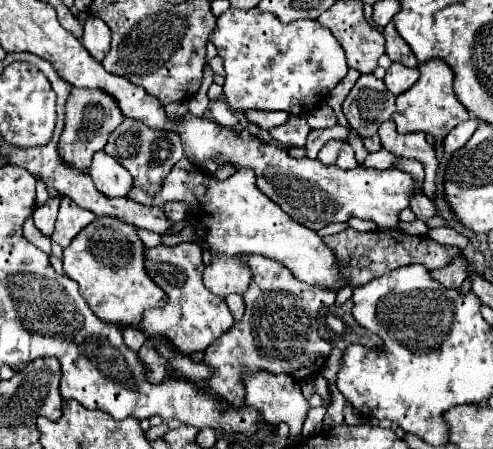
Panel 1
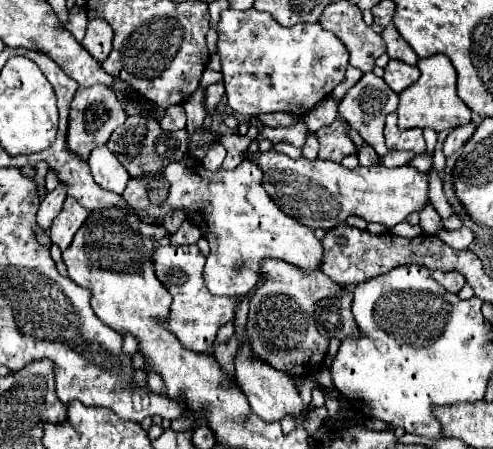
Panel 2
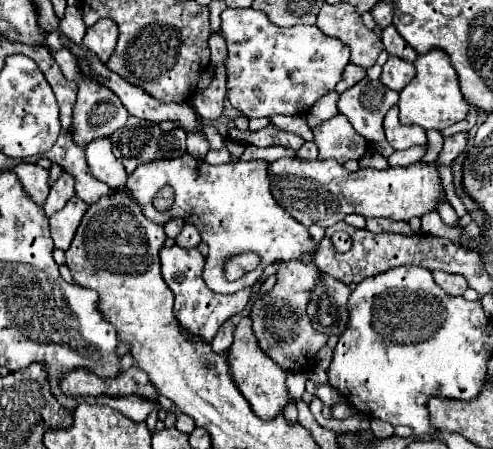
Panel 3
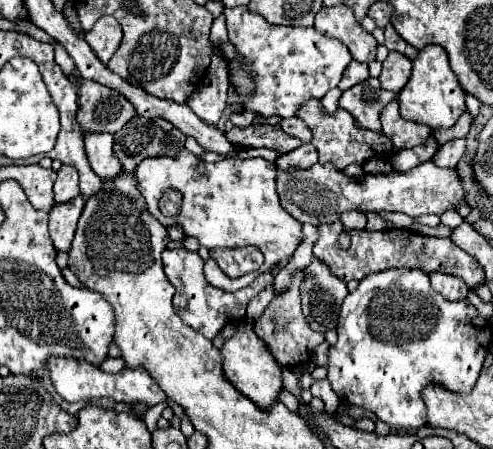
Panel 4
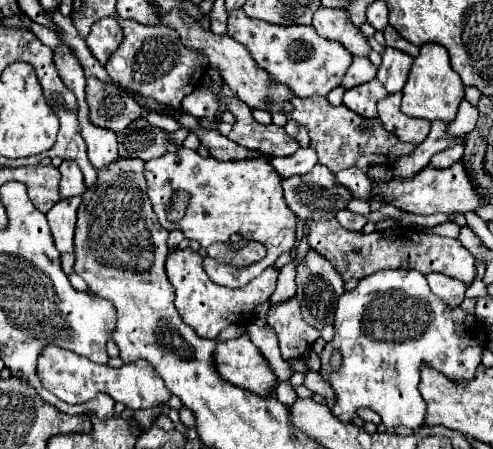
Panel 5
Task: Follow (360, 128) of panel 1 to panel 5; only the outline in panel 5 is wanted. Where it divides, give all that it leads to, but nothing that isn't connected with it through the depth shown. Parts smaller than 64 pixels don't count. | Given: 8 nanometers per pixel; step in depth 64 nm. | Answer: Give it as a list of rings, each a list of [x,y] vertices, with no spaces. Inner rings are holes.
[[[370,80],[362,86],[354,86],[354,88],[346,90],[342,102],[344,102],[344,106],[348,106],[350,110],[354,110],[360,116],[376,118],[376,102],[380,98],[384,98],[386,94],[388,94],[386,88],[378,80]]]

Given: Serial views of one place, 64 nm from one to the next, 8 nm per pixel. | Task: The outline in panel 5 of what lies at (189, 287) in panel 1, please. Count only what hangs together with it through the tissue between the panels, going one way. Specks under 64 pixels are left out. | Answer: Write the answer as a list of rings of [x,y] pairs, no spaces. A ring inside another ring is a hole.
[[[190,248],[186,250],[172,250],[168,260],[166,260],[166,274],[170,284],[176,290],[176,308],[182,316],[182,320],[192,326],[198,336],[202,338],[216,338],[224,328],[232,326],[232,324],[240,324],[246,322],[254,316],[256,308],[264,302],[268,302],[268,298],[272,296],[274,288],[276,288],[276,280],[280,274],[280,268],[270,266],[266,268],[258,278],[254,278],[252,282],[248,282],[242,288],[226,288],[220,284],[214,284],[208,274],[202,268],[202,256]]]

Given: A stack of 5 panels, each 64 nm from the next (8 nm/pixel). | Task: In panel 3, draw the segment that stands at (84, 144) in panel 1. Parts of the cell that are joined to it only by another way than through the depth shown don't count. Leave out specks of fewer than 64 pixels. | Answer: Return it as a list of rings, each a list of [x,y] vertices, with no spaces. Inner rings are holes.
[[[66,48],[58,50],[54,54],[54,60],[58,62],[58,66],[62,68],[62,74],[68,80],[74,80],[78,84],[78,100],[74,104],[74,116],[72,116],[72,130],[76,136],[76,142],[80,146],[88,144],[88,140],[94,138],[102,138],[102,136],[112,136],[112,132],[116,132],[118,128],[122,128],[128,120],[128,110],[124,108],[124,104],[120,102],[120,98],[116,94],[112,94],[108,88],[104,88],[102,84],[96,84],[94,80],[88,80],[82,76],[82,72],[78,70],[78,66],[74,64],[74,56],[70,52],[66,52]]]

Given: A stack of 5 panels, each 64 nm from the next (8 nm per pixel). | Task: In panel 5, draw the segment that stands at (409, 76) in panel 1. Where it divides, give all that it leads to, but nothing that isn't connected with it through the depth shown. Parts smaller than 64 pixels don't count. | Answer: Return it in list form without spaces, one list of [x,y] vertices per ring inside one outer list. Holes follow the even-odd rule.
[[[386,46],[382,52],[380,68],[378,68],[378,80],[384,84],[384,88],[388,92],[400,92],[406,84],[412,62],[414,62],[414,58],[408,56],[406,52]]]

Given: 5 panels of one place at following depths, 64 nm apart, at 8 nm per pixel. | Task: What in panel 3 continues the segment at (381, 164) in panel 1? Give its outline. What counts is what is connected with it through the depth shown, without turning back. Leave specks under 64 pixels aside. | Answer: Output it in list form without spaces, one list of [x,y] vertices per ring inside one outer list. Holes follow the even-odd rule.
[[[428,144],[424,146],[412,146],[408,150],[402,150],[402,152],[394,152],[388,156],[388,164],[390,166],[410,166],[410,164],[416,164],[424,158],[428,150]]]

